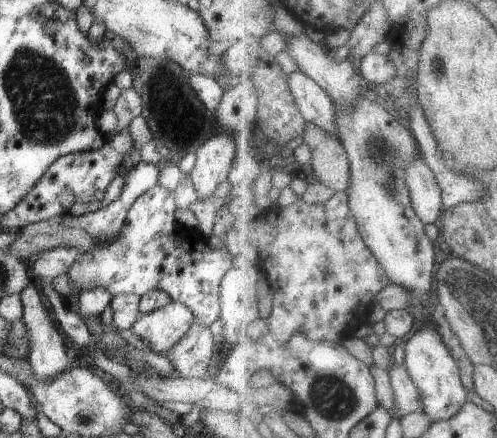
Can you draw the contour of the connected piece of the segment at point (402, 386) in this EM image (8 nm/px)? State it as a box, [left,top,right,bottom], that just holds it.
[390,365,424,420]

